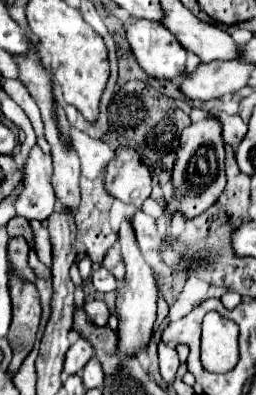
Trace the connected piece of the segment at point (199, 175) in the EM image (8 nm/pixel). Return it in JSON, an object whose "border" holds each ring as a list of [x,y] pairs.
{"border":[[[204,117],[200,123],[192,123],[182,131],[180,147],[176,151],[176,161],[172,169],[172,185],[174,195],[166,201],[166,213],[182,213],[186,219],[194,219],[202,211],[214,205],[214,201],[222,195],[226,187],[224,177],[224,141],[222,141],[222,125],[212,117]]]}

